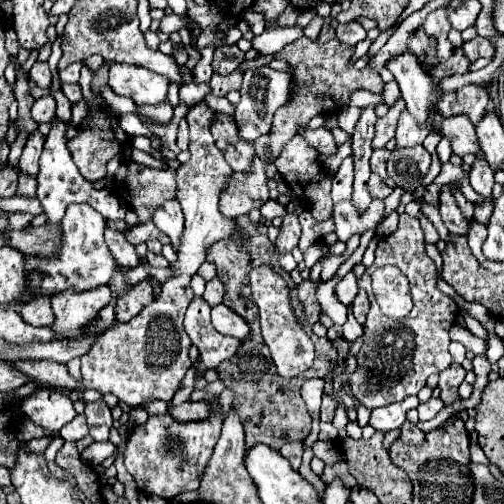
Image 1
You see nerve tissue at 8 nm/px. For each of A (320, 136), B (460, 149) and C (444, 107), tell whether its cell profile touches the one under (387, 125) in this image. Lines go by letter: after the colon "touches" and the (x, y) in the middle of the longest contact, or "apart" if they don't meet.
A: apart
B: apart
C: apart

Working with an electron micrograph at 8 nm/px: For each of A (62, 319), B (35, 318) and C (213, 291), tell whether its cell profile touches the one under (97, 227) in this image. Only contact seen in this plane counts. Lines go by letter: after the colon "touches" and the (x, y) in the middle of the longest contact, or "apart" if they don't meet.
A: touches (80, 291)
B: touches (41, 296)
C: apart

